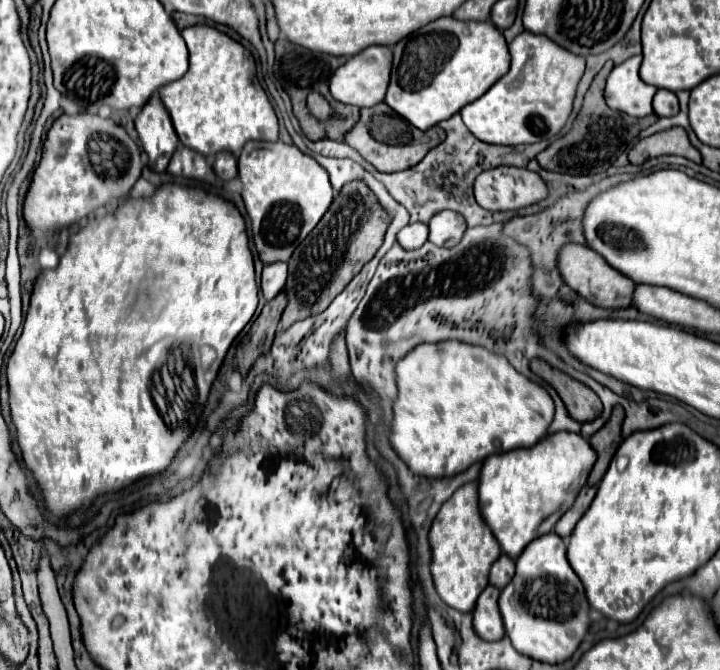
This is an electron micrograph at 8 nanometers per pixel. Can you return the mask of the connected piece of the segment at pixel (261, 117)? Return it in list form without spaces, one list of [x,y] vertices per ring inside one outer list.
[[[209,26],[185,28],[183,38],[189,48],[189,70],[181,80],[159,88],[181,144],[211,162],[223,150],[239,154],[251,140],[277,142],[277,116],[257,80],[253,56],[239,42]]]

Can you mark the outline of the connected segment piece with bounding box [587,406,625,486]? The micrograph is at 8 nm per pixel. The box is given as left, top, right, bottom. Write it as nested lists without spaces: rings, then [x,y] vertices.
[[[615,406],[609,422],[589,438],[589,444],[597,452],[597,462],[595,462],[595,468],[591,470],[587,486],[597,486],[601,482],[603,474],[607,472],[609,462],[611,462],[613,454],[617,452],[617,448],[619,448],[619,444],[623,440],[621,438],[621,422],[623,422],[623,418],[625,418],[623,408]]]

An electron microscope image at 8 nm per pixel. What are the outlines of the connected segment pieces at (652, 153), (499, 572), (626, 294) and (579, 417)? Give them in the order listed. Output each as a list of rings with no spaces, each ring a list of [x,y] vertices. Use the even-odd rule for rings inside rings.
[[[669,128],[669,130],[663,130],[659,134],[639,140],[629,152],[629,162],[643,164],[647,158],[655,158],[663,154],[685,156],[697,164],[701,162],[701,154],[691,146],[687,132],[683,128]]]
[[[499,556],[493,564],[491,564],[491,570],[489,570],[489,584],[495,586],[495,588],[505,588],[509,584],[509,580],[513,578],[515,574],[515,562],[509,558],[509,556]]]
[[[563,244],[557,254],[557,268],[561,278],[567,286],[571,286],[577,294],[581,294],[585,300],[589,300],[595,306],[603,308],[625,308],[631,306],[631,294],[635,290],[635,282],[631,282],[627,276],[611,268],[603,256],[593,252],[589,246],[583,244]]]
[[[533,360],[531,372],[557,390],[557,394],[561,396],[561,400],[573,420],[583,424],[583,422],[595,420],[601,414],[601,410],[603,410],[601,400],[597,398],[597,394],[593,390],[589,390],[581,382],[549,368],[543,360]]]

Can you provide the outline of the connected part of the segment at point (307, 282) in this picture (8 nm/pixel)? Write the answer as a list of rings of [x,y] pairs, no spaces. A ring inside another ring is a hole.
[[[359,180],[345,184],[345,188],[335,196],[329,212],[321,218],[317,228],[303,240],[303,244],[299,244],[299,248],[295,248],[295,252],[289,260],[289,276],[287,276],[287,284],[285,284],[285,294],[287,294],[289,304],[281,316],[279,328],[287,330],[295,322],[323,312],[335,300],[335,296],[339,292],[343,292],[343,288],[353,280],[353,276],[359,274],[359,270],[375,256],[375,252],[383,244],[387,226],[389,226],[389,216],[385,214],[385,210],[381,208],[381,204],[373,196],[373,192]]]

